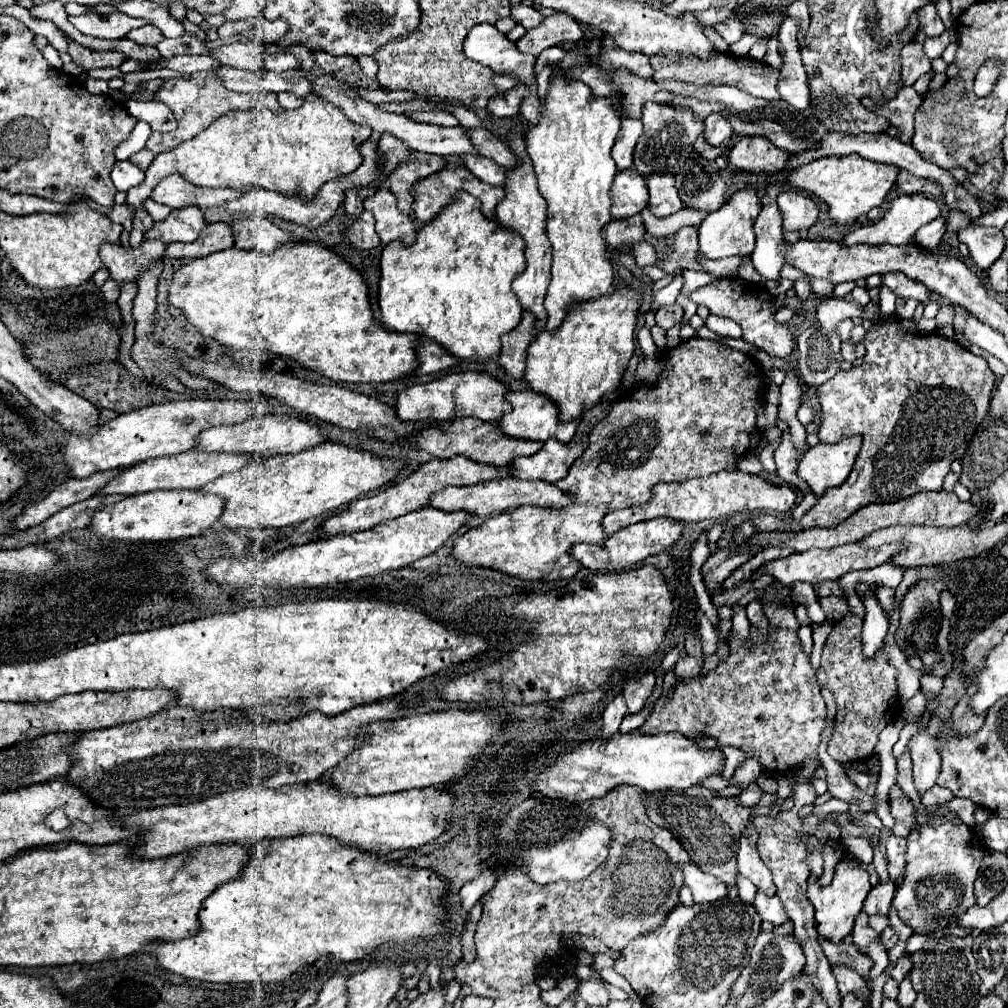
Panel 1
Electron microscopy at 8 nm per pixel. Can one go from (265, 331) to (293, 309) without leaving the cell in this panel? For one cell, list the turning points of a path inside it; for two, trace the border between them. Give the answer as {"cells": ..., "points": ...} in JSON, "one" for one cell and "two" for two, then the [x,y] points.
{"cells":"one","points":[[276,313]]}

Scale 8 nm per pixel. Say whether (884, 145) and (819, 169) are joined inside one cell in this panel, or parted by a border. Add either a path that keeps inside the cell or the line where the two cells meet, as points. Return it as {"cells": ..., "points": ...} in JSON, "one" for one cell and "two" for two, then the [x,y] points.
{"cells":"two","points":[[787,173],[794,168],[805,166],[824,156],[843,156],[853,153],[874,162],[893,164],[899,169]]}

